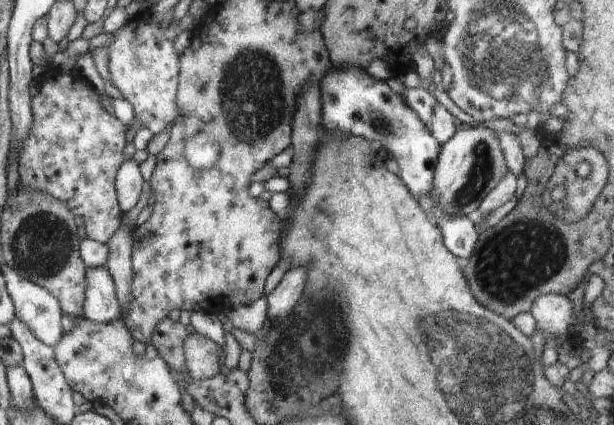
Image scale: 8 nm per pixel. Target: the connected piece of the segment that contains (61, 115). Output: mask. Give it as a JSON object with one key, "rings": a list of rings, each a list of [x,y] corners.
{"rings":[[[52,66],[45,76],[47,80],[44,81],[35,79],[40,85],[39,93],[30,99],[32,121],[18,154],[19,183],[30,189],[41,189],[67,203],[73,214],[83,218],[87,238],[105,245],[120,228],[123,214],[118,198],[115,198],[115,174],[126,160],[123,158],[123,146],[127,128],[120,118],[113,118],[105,112],[99,94],[87,84],[85,78],[77,78],[71,73],[62,74]]]}

